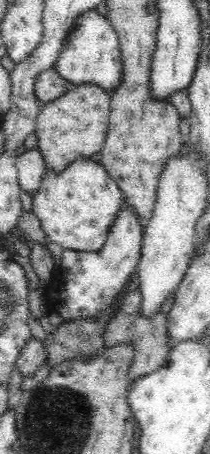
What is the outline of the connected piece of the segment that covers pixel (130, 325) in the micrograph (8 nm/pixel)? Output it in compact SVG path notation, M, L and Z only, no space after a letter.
M138 291L126 294L120 301L120 307L114 311L106 324L103 347L109 348L114 344L132 344L133 360L129 369L129 386L132 386L140 376L152 373L167 362L167 355L171 347L168 336L168 315L174 296L163 301L154 316L146 318L141 311L141 295Z

